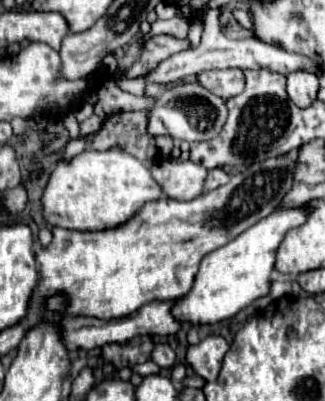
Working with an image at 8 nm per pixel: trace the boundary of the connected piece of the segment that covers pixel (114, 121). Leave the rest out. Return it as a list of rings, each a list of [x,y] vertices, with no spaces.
[[[142,110],[142,112],[118,112],[118,114],[104,120],[100,132],[96,132],[94,142],[92,142],[94,150],[108,150],[108,146],[118,146],[118,148],[126,150],[128,154],[136,156],[142,162],[156,160],[158,154],[162,154],[162,160],[166,160],[166,158],[170,158],[172,138],[170,136],[154,138],[154,136],[148,134],[148,110]]]

